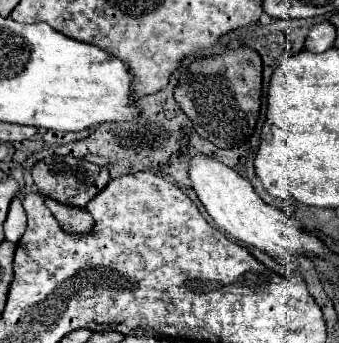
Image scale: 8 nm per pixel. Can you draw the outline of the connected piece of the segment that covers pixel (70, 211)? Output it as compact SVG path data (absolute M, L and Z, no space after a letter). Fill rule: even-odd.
M44 197L46 207L52 211L52 215L58 219L60 227L68 233L84 233L90 231L94 225L94 219L90 217L90 213L82 207L72 207L72 205L64 205L58 203L50 197Z

